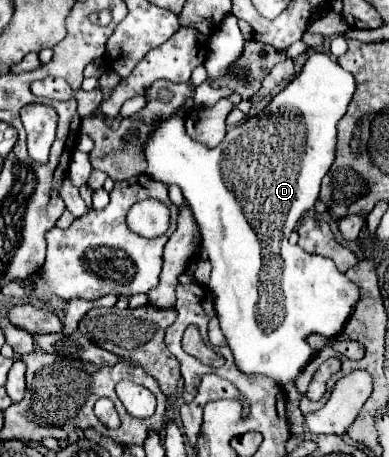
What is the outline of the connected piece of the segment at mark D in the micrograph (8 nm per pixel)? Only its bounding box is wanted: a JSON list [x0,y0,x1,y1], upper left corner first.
[146,52,358,386]

